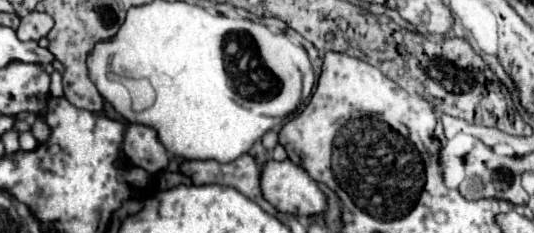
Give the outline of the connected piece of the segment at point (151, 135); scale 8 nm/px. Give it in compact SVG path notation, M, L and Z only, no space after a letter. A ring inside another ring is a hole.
M130 125L124 135L122 151L130 159L132 165L142 167L148 173L158 173L158 171L166 169L166 165L168 165L166 149L160 143L158 133L152 127Z

